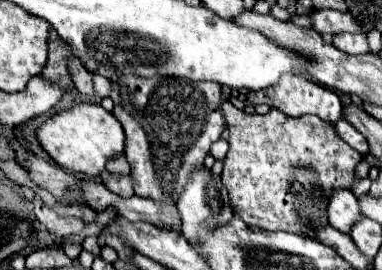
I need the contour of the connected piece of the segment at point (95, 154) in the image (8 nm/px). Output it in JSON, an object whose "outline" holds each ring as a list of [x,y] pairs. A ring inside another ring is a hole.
{"outline":[[[80,102],[70,110],[62,110],[50,116],[36,132],[42,148],[50,158],[64,170],[98,176],[110,158],[116,158],[124,152],[124,130],[122,124],[114,118],[112,112],[104,110],[100,104]]]}

